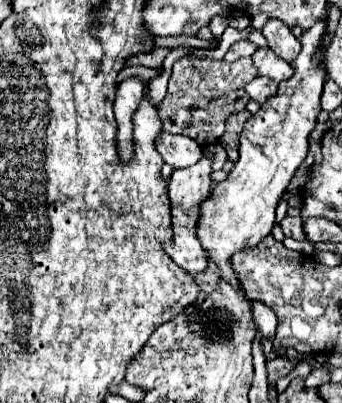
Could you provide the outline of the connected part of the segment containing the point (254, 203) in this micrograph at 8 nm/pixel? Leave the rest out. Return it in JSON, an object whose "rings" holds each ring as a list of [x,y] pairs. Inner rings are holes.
{"rings":[[[325,17],[315,23],[315,27],[305,29],[301,35],[301,53],[291,63],[295,73],[291,79],[279,83],[279,89],[271,99],[267,99],[261,109],[245,121],[239,139],[239,161],[233,171],[221,181],[209,199],[199,205],[197,237],[207,251],[209,261],[219,269],[219,279],[231,283],[239,289],[239,283],[233,275],[231,257],[237,251],[255,247],[265,235],[271,233],[275,225],[275,207],[287,189],[295,169],[303,163],[309,143],[307,137],[315,127],[315,117],[321,111],[319,97],[325,83],[325,67],[319,61],[313,61],[317,47],[321,45],[321,35],[325,33]]]}

